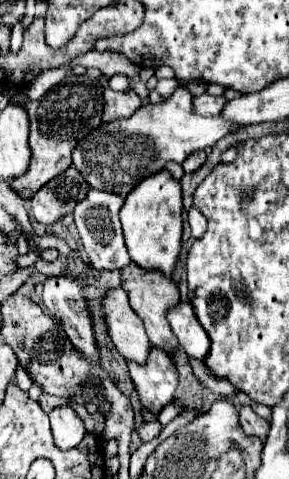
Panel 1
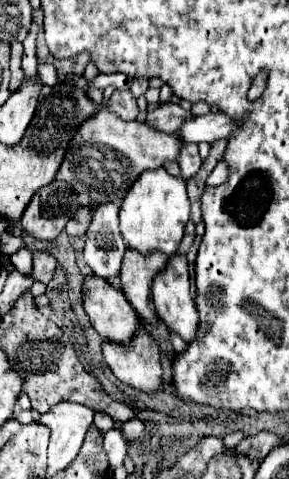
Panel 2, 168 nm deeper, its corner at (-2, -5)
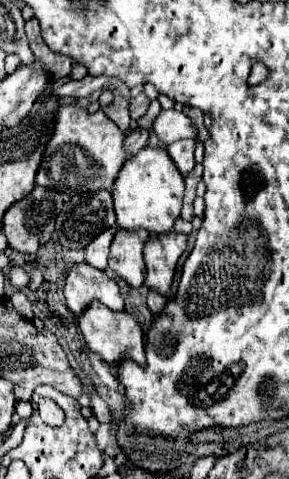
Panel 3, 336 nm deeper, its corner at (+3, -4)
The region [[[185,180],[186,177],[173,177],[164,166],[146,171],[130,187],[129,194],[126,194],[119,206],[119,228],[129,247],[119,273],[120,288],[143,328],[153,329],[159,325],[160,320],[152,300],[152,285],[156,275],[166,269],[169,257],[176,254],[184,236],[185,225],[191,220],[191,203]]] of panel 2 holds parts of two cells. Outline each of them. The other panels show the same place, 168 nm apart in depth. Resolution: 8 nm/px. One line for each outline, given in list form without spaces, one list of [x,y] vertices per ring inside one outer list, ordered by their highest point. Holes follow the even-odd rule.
[[[159,167],[142,173],[141,178],[130,187],[119,206],[119,228],[122,238],[131,250],[139,254],[175,255],[182,242],[185,225],[191,220],[191,203],[187,194],[186,177],[173,177]]]
[[[131,248],[124,255],[119,273],[120,288],[134,308],[143,328],[153,329],[159,325],[160,320],[152,300],[152,285],[156,275],[162,274],[168,262],[168,255],[143,255]]]

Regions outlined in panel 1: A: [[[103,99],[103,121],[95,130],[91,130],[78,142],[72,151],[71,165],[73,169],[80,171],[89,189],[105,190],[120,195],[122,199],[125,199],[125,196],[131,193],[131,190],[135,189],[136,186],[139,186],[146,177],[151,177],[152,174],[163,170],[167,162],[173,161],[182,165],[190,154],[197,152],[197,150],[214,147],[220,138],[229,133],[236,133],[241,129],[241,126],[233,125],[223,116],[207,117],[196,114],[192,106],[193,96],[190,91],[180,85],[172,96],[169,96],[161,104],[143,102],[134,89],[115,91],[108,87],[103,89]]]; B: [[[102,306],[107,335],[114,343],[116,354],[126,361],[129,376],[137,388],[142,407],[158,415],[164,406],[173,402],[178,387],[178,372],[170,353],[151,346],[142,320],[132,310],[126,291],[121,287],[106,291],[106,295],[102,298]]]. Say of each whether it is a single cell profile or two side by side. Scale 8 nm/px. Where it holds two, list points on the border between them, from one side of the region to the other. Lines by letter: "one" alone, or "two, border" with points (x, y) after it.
A: two, border (144, 102), (130, 115), (102, 121)
B: two, border (151, 346), (143, 364), (133, 360), (126, 361)

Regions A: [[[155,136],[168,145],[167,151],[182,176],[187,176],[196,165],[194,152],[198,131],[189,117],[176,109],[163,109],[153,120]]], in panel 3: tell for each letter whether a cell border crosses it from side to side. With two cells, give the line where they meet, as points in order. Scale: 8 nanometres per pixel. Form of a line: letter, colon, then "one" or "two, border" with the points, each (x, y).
A: two, border (196, 135), (177, 139), (168, 145)

